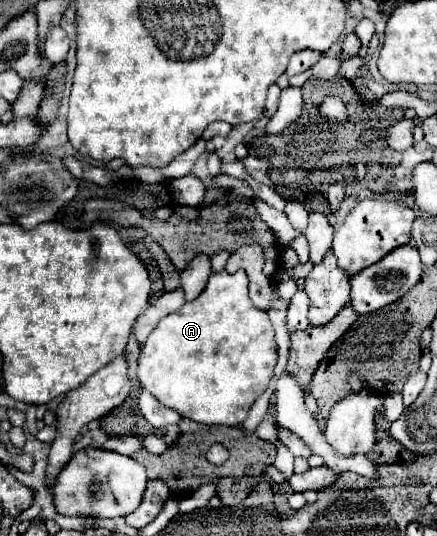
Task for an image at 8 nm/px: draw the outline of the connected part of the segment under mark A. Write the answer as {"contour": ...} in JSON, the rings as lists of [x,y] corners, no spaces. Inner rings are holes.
{"contour":[[[225,270],[213,272],[205,290],[195,300],[183,304],[175,314],[165,316],[149,334],[139,356],[139,380],[163,406],[201,424],[237,426],[245,420],[251,404],[267,390],[277,364],[275,332],[267,312],[251,304],[247,284],[249,278],[243,270],[235,274],[227,274]]]}

